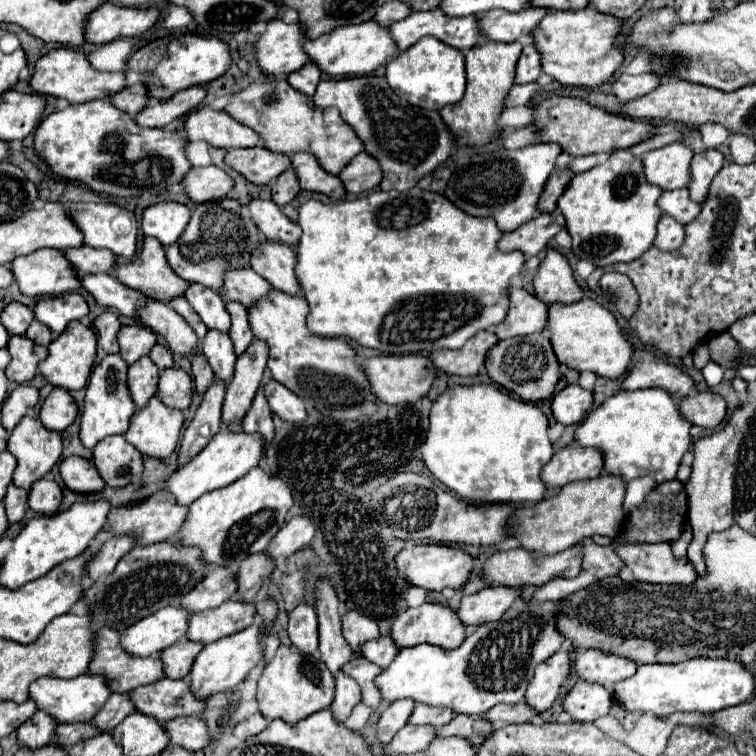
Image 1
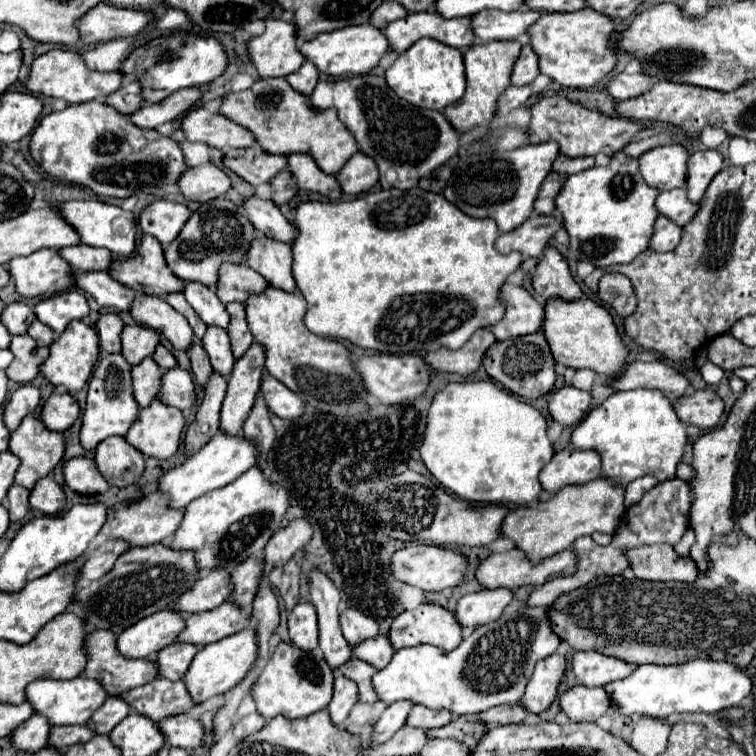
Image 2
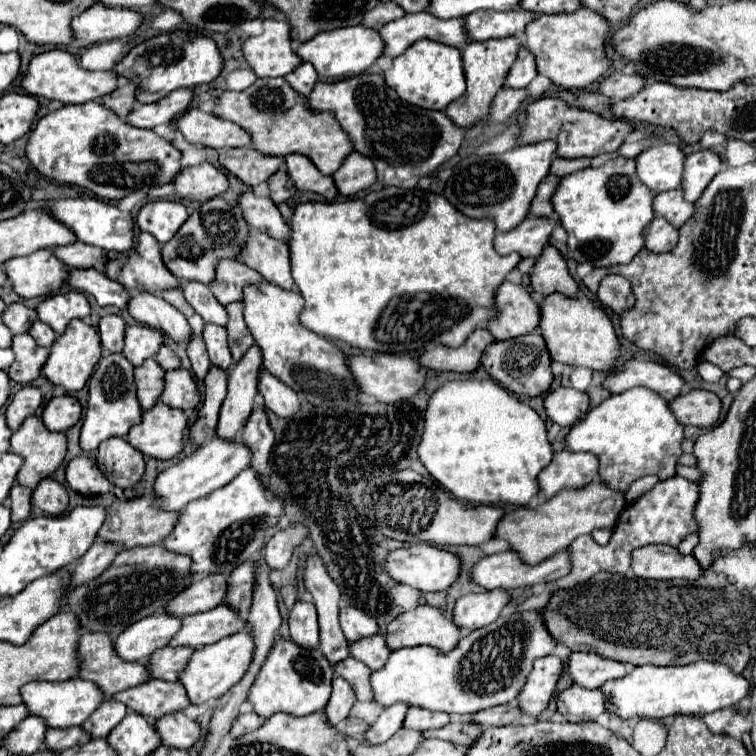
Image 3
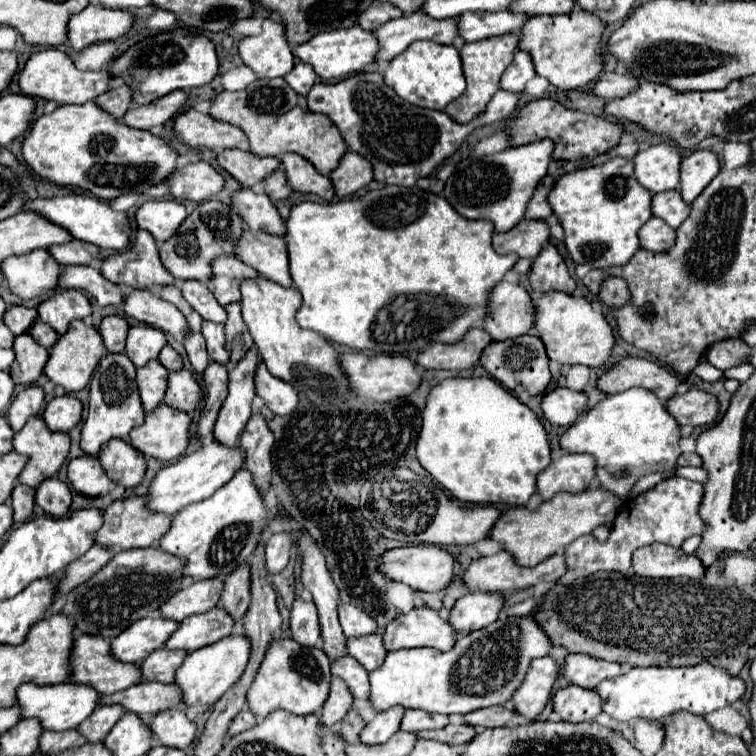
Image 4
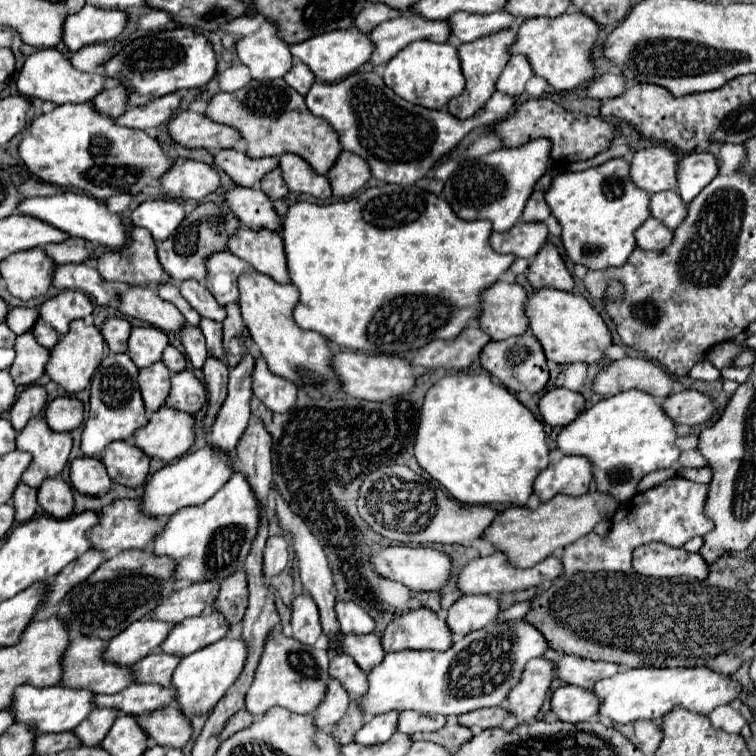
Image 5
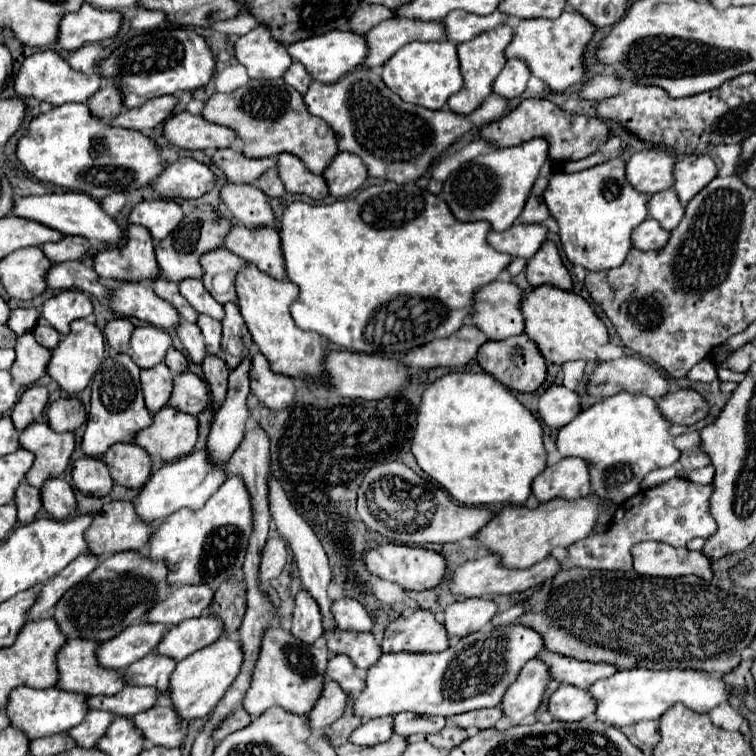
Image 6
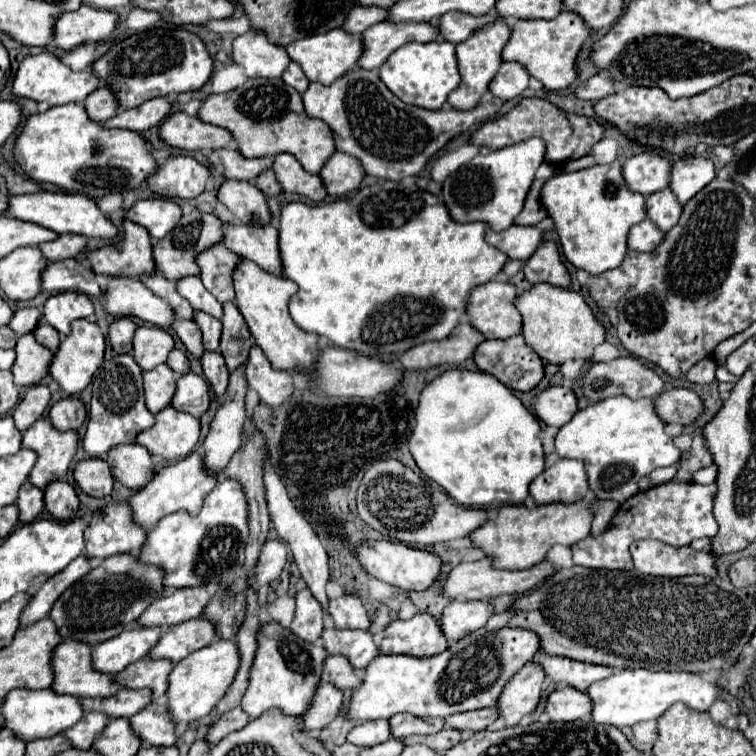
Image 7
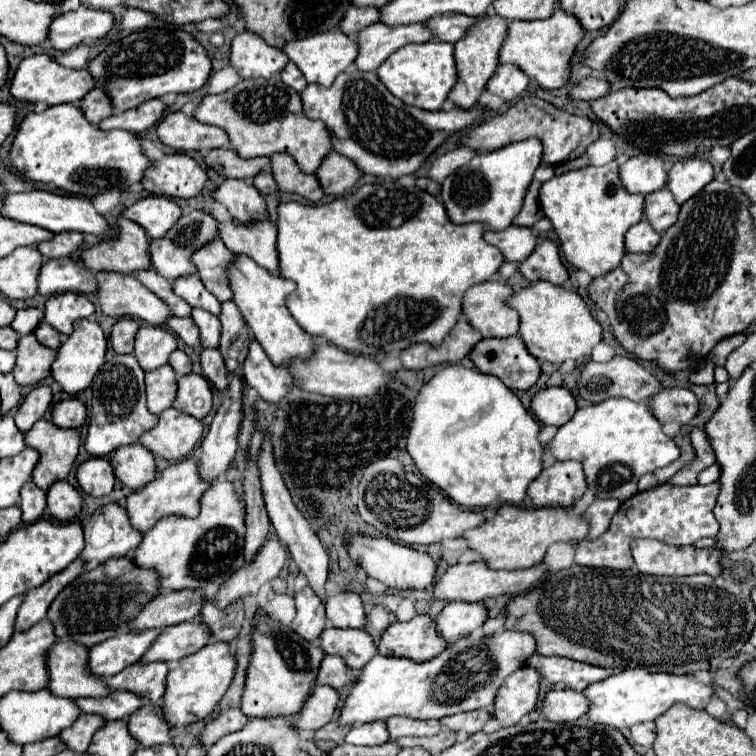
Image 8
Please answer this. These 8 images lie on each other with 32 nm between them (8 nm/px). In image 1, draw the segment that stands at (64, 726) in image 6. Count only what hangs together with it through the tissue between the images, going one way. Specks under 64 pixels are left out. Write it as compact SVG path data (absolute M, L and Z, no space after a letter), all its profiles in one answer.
M76 676L72 680L60 680L60 678L40 678L34 680L28 686L30 700L36 702L36 708L50 714L58 724L74 724L74 722L88 722L94 718L94 714L104 706L104 702L110 696L110 688L106 686L106 680L100 676Z

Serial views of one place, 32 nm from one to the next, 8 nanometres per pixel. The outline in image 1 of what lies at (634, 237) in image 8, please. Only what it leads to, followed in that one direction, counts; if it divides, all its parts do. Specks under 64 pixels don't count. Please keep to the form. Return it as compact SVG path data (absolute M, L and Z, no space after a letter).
M660 216L656 228L658 232L654 238L654 246L658 250L670 252L670 250L676 250L684 242L684 226L676 224L676 220L672 220L670 216Z

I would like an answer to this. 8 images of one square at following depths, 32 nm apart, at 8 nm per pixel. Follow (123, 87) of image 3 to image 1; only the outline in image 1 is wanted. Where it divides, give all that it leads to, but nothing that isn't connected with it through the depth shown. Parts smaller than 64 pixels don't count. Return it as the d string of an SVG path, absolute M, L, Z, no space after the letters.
M129 72L126 73L126 86L108 100L110 100L110 104L114 104L118 110L122 110L126 114L134 116L136 112L140 112L148 104L148 96L144 92L141 74L133 76Z

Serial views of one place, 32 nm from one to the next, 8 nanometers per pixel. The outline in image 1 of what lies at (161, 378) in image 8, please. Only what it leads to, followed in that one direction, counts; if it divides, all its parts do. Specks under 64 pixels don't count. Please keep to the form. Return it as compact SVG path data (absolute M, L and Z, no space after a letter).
M146 356L140 358L140 362L132 364L128 368L128 378L130 378L130 392L132 392L132 400L136 400L138 408L144 408L148 404L148 400L156 394L158 388L158 366Z

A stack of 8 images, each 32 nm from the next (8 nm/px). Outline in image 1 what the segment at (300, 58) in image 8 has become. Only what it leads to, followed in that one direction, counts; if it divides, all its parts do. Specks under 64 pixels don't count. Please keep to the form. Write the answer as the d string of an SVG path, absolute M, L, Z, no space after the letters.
M374 20L356 26L336 28L328 34L318 36L316 40L306 40L302 48L308 54L308 58L324 74L330 76L366 76L372 74L378 66L382 66L392 54L398 54L398 48L394 40L388 36L388 30L380 28Z

